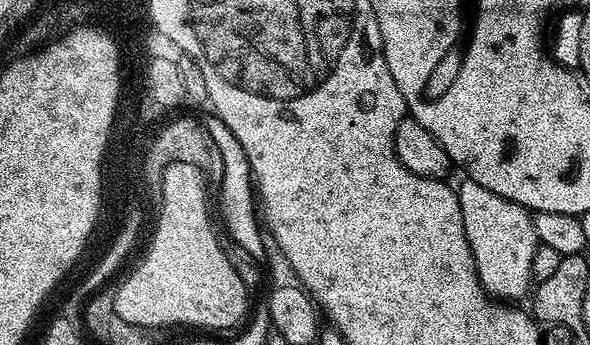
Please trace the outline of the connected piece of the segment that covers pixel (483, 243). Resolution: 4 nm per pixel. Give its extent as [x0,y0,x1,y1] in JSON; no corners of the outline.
[456,178,540,304]

